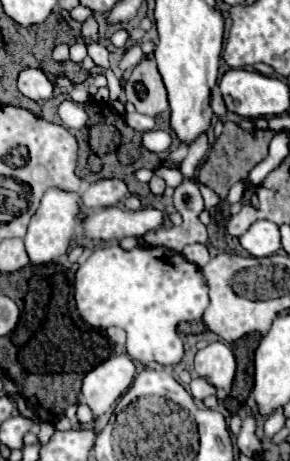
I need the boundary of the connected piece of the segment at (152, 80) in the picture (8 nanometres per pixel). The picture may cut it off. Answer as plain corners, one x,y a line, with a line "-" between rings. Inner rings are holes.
144,58
126,80
126,98
140,114
158,116
168,110
168,94
152,58

